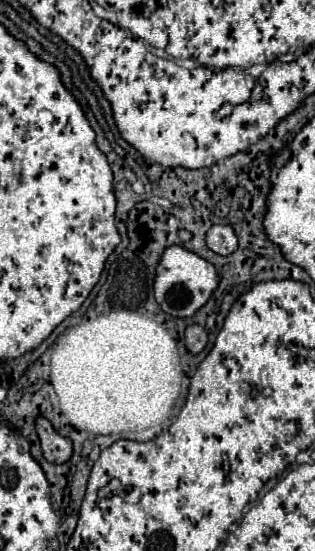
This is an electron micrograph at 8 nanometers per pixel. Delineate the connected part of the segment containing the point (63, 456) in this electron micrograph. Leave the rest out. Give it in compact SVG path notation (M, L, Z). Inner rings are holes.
M40 416L40 418L36 420L36 432L38 432L40 442L42 442L44 458L46 458L48 462L64 464L64 462L70 460L70 456L72 456L72 440L60 436L46 418Z

